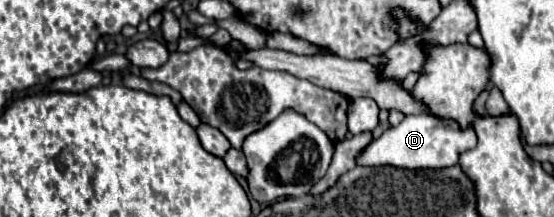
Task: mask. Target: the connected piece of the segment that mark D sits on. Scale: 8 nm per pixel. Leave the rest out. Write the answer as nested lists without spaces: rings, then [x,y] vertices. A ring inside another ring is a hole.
[[[417,114],[417,116],[405,116],[405,120],[399,126],[385,130],[381,134],[381,138],[373,140],[371,146],[367,146],[367,150],[363,150],[363,154],[359,154],[357,162],[361,166],[391,164],[391,166],[409,168],[409,170],[447,168],[447,166],[455,166],[459,162],[459,156],[465,150],[475,148],[475,144],[477,144],[477,136],[475,136],[473,126],[461,128],[451,118]]]

